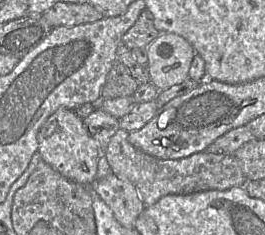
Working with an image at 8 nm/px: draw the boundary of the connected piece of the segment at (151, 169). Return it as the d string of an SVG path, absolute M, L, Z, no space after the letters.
M119 128L111 137L103 155L113 174L134 185L145 207L154 205L161 197L169 194L187 195L200 191L227 190L236 186L244 187L247 182L240 163L233 154L202 151L180 159L159 159L131 145L128 134Z

